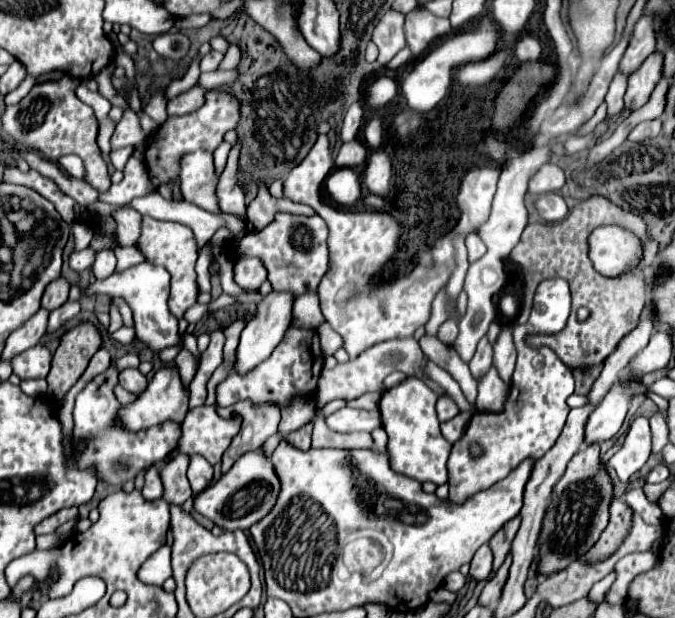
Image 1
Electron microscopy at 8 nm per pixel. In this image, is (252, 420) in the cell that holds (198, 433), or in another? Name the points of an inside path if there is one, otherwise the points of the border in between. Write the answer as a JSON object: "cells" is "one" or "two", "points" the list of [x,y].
{"cells":"two","points":[[218,405],[217,413],[222,418],[230,418],[234,413],[242,416],[241,429],[233,438],[231,445],[225,450],[221,463]]}

